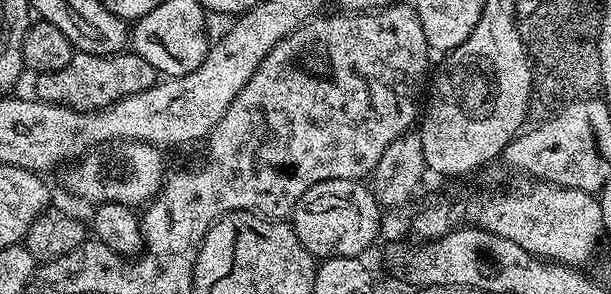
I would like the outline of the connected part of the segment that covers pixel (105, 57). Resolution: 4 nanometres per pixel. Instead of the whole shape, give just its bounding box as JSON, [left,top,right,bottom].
[36,52,159,110]

